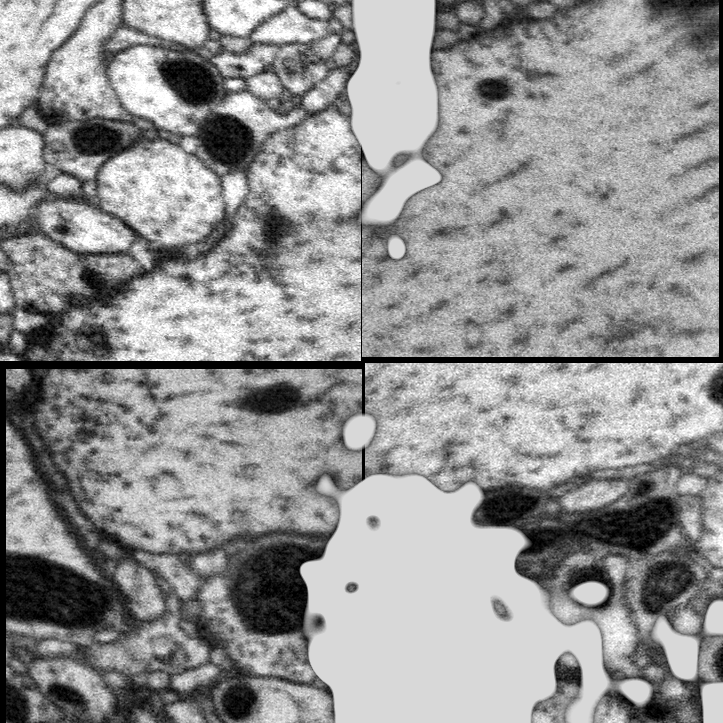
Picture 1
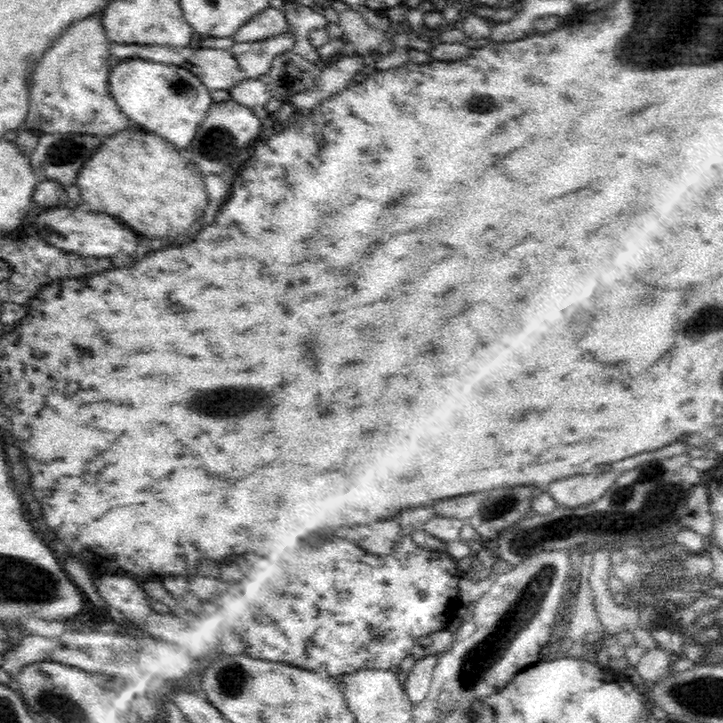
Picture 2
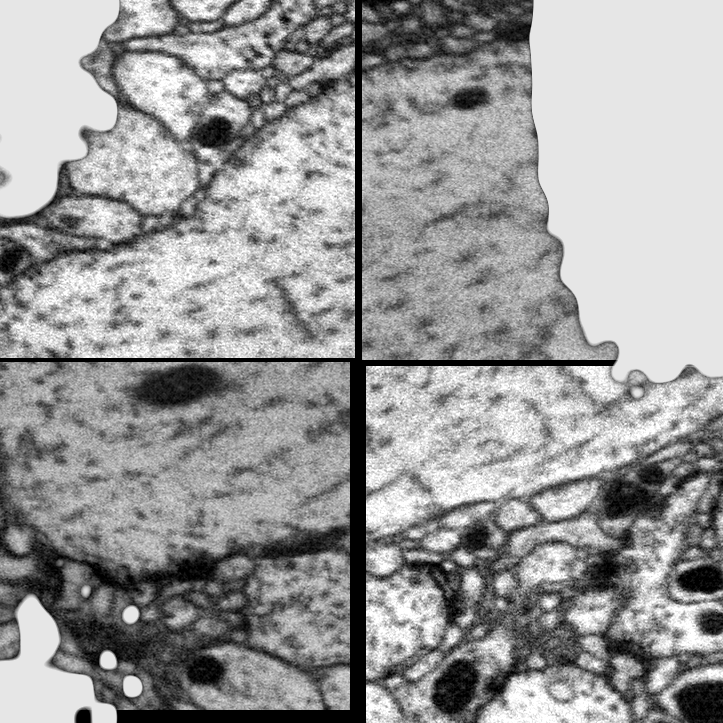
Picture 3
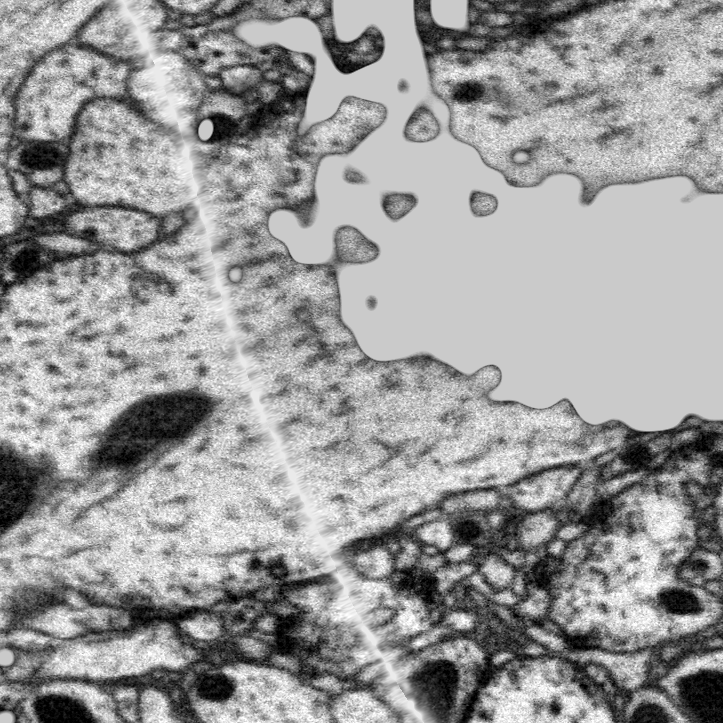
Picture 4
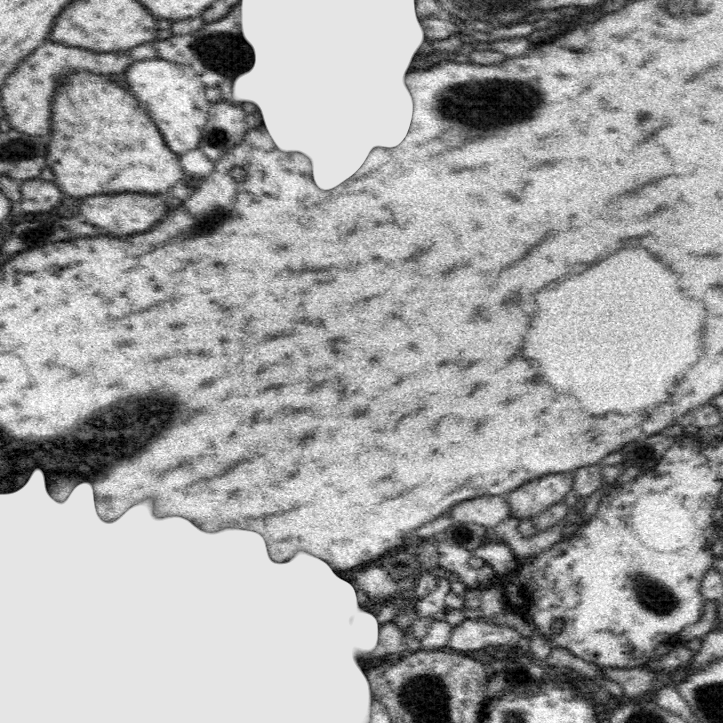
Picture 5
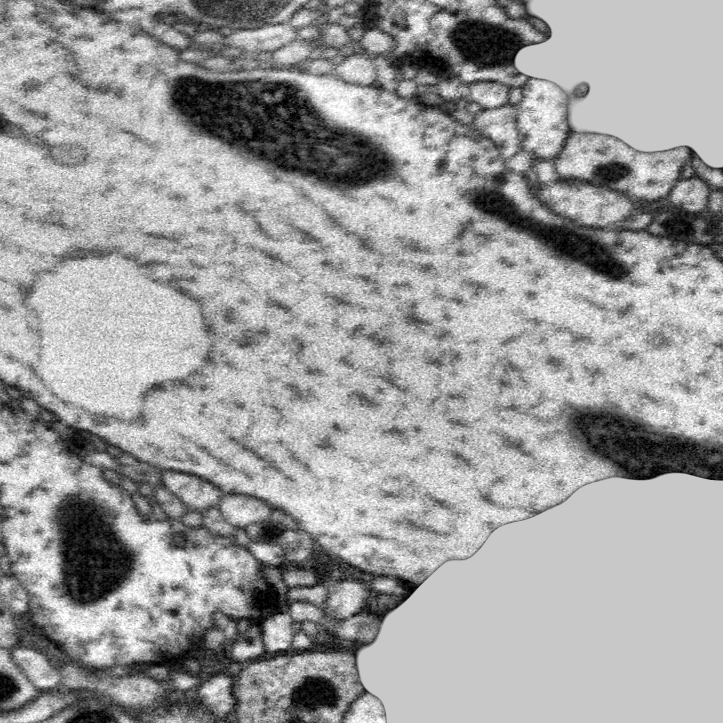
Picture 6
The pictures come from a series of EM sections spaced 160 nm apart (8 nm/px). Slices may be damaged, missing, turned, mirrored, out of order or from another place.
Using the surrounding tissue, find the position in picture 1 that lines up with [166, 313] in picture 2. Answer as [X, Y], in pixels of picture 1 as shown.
[172, 306]

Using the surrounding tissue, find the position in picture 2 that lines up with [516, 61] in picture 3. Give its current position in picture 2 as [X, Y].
[518, 69]

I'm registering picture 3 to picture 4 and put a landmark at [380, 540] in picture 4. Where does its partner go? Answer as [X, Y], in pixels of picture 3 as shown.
[388, 553]

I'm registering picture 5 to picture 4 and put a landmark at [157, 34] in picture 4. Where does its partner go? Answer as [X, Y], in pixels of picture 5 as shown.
[164, 42]

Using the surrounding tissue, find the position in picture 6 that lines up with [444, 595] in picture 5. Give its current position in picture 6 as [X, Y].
[278, 595]

